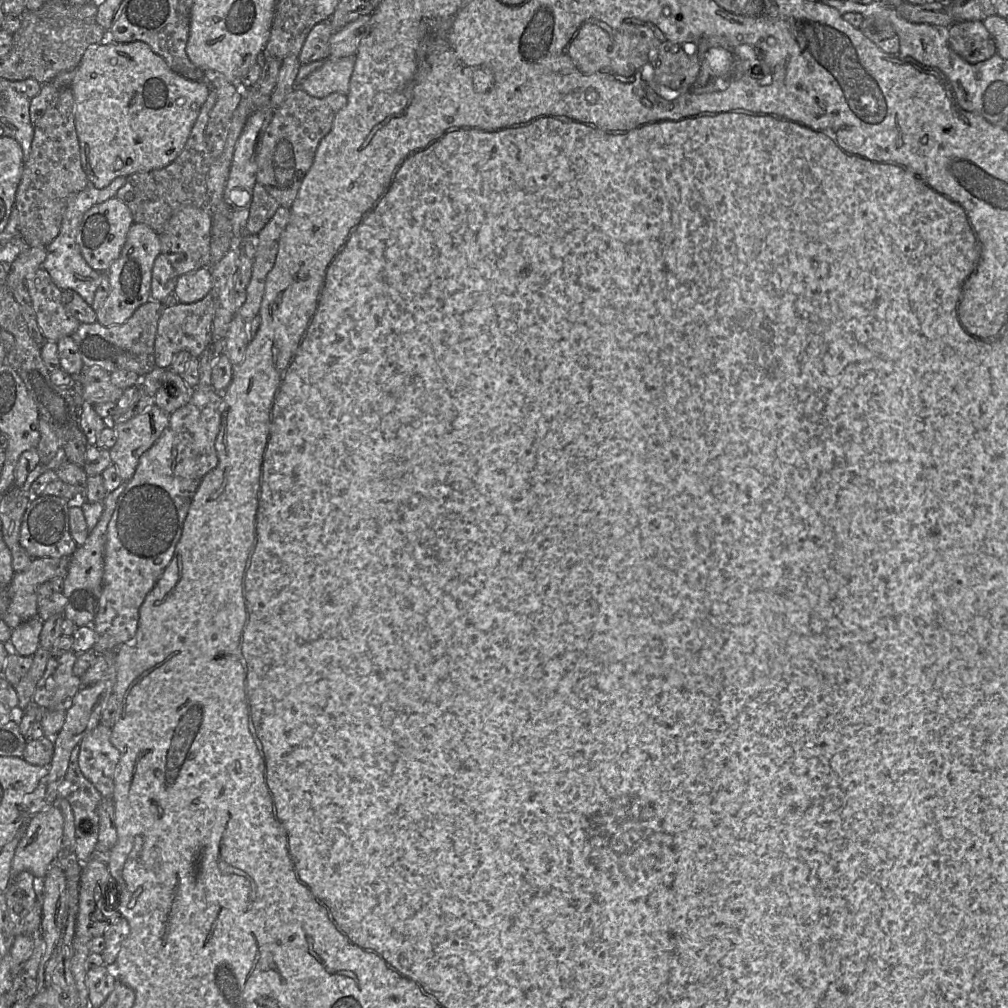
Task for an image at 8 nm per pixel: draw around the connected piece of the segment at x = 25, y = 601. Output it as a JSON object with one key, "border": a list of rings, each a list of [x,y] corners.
{"border":[[[35,558],[20,572],[15,572],[8,585],[9,606],[2,620],[13,630],[20,624],[38,616],[37,587],[55,577],[64,578],[70,558]]]}

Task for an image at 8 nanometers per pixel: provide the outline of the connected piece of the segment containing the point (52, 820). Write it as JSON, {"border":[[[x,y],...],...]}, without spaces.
{"border":[[[51,805],[34,815],[30,815],[12,860],[11,880],[23,871],[30,872],[36,878],[45,878],[49,868],[56,862],[62,836],[63,815],[57,806]]]}

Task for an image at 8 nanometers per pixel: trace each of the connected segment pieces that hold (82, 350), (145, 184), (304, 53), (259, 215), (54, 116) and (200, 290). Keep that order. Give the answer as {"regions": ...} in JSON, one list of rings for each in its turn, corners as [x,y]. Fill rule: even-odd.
{"regions":[[[[153,298],[141,305],[123,324],[105,327],[98,322],[80,323],[72,334],[85,368],[100,367],[108,373],[118,370],[136,372],[144,377],[156,368],[154,344],[158,322],[165,306]]],[[[212,89],[200,109],[199,115],[182,152],[172,163],[158,170],[134,173],[128,176],[125,184],[117,191],[116,198],[128,206],[135,223],[145,224],[160,235],[163,233],[169,219],[186,206],[194,206],[205,211],[211,211],[212,217],[212,206],[207,194],[206,177],[214,160],[205,141],[205,129],[210,120],[210,112],[215,105],[216,98],[216,92]]],[[[329,20],[316,24],[307,35],[298,54],[301,65],[328,59],[329,40],[334,32],[336,30],[332,28]]],[[[256,182],[253,188],[249,217],[245,226],[247,233],[257,235],[279,207],[279,203],[268,193],[265,187]]],[[[70,87],[60,89],[51,104],[34,124],[31,152],[15,196],[18,230],[30,247],[48,246],[59,234],[70,195],[89,184],[81,164],[80,145],[75,126],[75,100]]],[[[203,267],[178,277],[174,294],[180,303],[195,303],[212,289],[211,268]]]]}

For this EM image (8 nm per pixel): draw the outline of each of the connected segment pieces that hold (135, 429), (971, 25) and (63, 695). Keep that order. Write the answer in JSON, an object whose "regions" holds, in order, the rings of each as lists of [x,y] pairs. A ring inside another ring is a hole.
{"regions":[[[[156,405],[119,425],[111,425],[117,441],[109,449],[110,458],[123,481],[129,481],[140,457],[147,452],[168,427],[169,415]]],[[[963,21],[948,27],[950,48],[971,64],[988,60],[997,53],[992,35],[982,21]]],[[[52,649],[46,669],[36,685],[33,703],[42,710],[66,711],[82,687],[80,677],[74,674],[77,654]]]]}

